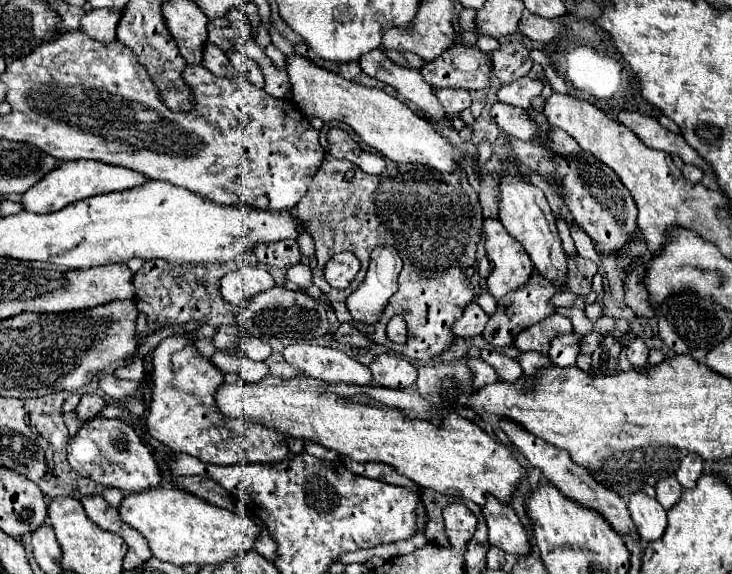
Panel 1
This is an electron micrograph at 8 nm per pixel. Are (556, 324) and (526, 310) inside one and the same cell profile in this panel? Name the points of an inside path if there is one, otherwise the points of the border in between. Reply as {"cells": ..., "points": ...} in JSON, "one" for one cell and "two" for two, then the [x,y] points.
{"cells":"two","points":[[514,346],[516,337],[524,329],[540,323],[540,321],[547,319],[556,311]]}

